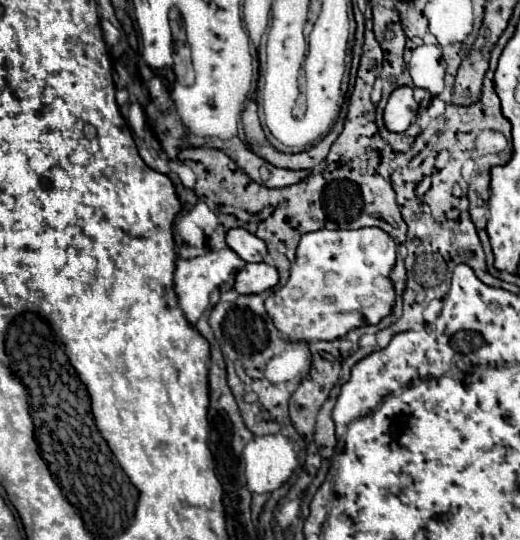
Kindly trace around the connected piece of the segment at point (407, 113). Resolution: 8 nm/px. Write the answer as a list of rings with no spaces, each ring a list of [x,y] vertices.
[[[398,87],[390,99],[388,105],[384,109],[384,123],[386,129],[392,133],[402,133],[410,127],[410,123],[414,121],[418,113],[418,103],[412,97],[412,89],[410,87]]]

